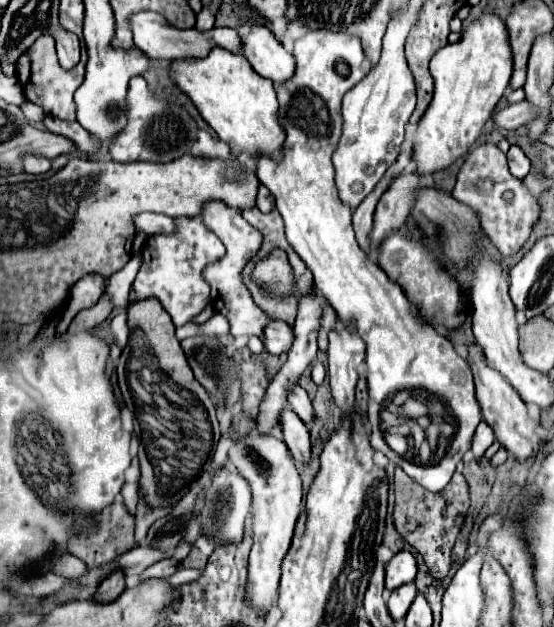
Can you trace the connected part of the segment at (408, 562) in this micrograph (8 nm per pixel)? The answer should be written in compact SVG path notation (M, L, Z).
M397 552L385 566L385 588L395 590L407 582L413 582L417 574L417 562L411 552Z

